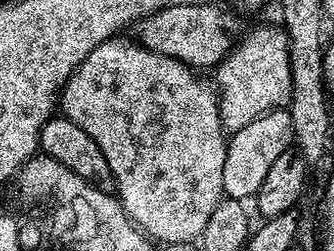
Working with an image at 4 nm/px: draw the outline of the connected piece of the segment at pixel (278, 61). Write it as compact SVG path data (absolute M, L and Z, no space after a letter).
M262 25L251 33L249 30L213 70L222 128L227 131L248 127L248 123L265 113L289 106L292 91L290 40L285 28L275 25Z

